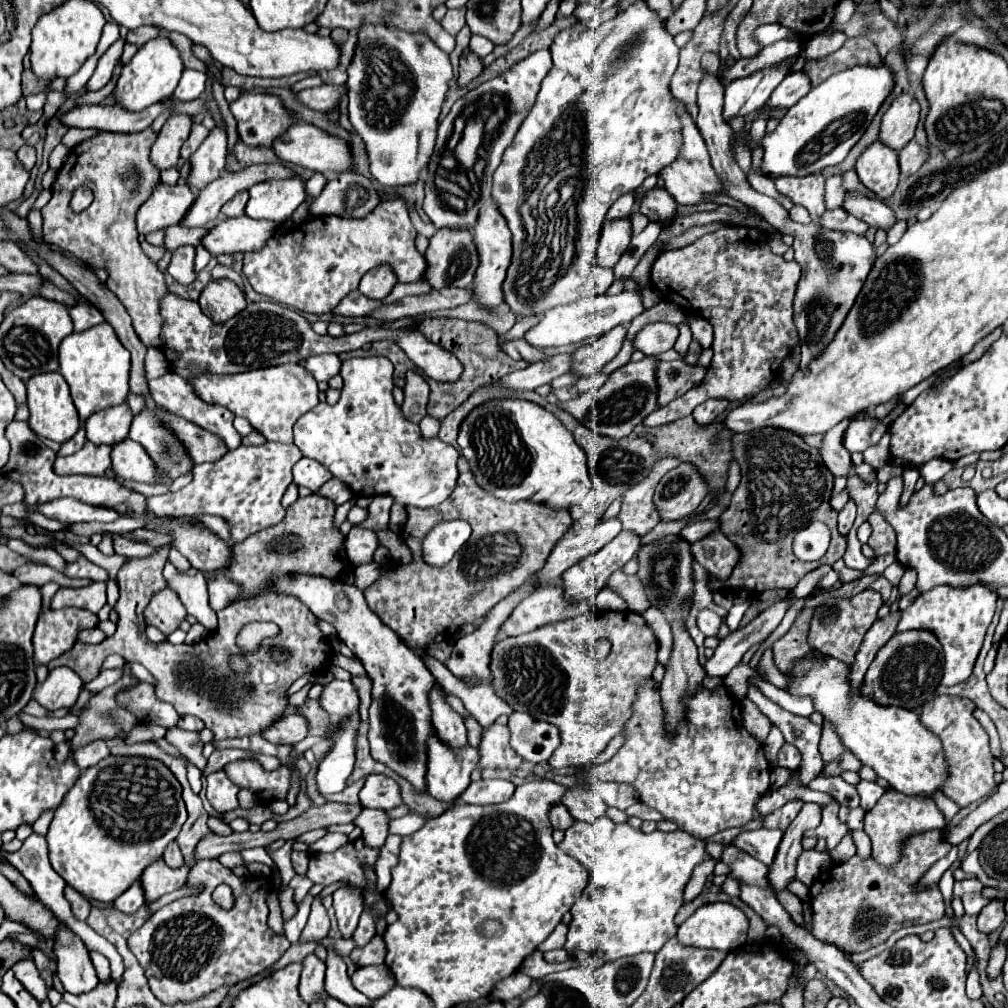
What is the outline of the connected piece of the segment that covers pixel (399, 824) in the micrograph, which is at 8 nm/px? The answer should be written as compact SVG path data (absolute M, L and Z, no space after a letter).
M404 815L400 819L394 819L390 821L390 827L388 827L388 833L394 833L394 835L408 835L408 833L414 833L416 829L422 827L422 823L426 823L424 817L420 815Z

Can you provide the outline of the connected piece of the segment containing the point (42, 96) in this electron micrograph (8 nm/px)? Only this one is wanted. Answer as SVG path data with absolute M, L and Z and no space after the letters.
M48 92L46 93L38 93L34 95L29 95L25 97L26 106L31 111L39 111L43 109L45 104L45 100Z

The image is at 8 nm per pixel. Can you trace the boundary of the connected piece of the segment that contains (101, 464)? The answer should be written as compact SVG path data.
M90 441L84 443L80 451L68 457L56 457L54 473L58 475L104 475L110 467L110 445L94 445Z

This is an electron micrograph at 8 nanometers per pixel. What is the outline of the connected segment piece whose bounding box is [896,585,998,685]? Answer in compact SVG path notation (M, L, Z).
M972 585L968 589L954 589L954 587L934 587L932 591L920 593L918 599L902 611L898 619L896 633L908 629L924 629L936 635L936 639L944 647L946 663L944 663L944 677L942 685L956 685L966 681L972 675L974 661L982 649L986 629L994 617L998 595L984 585Z

